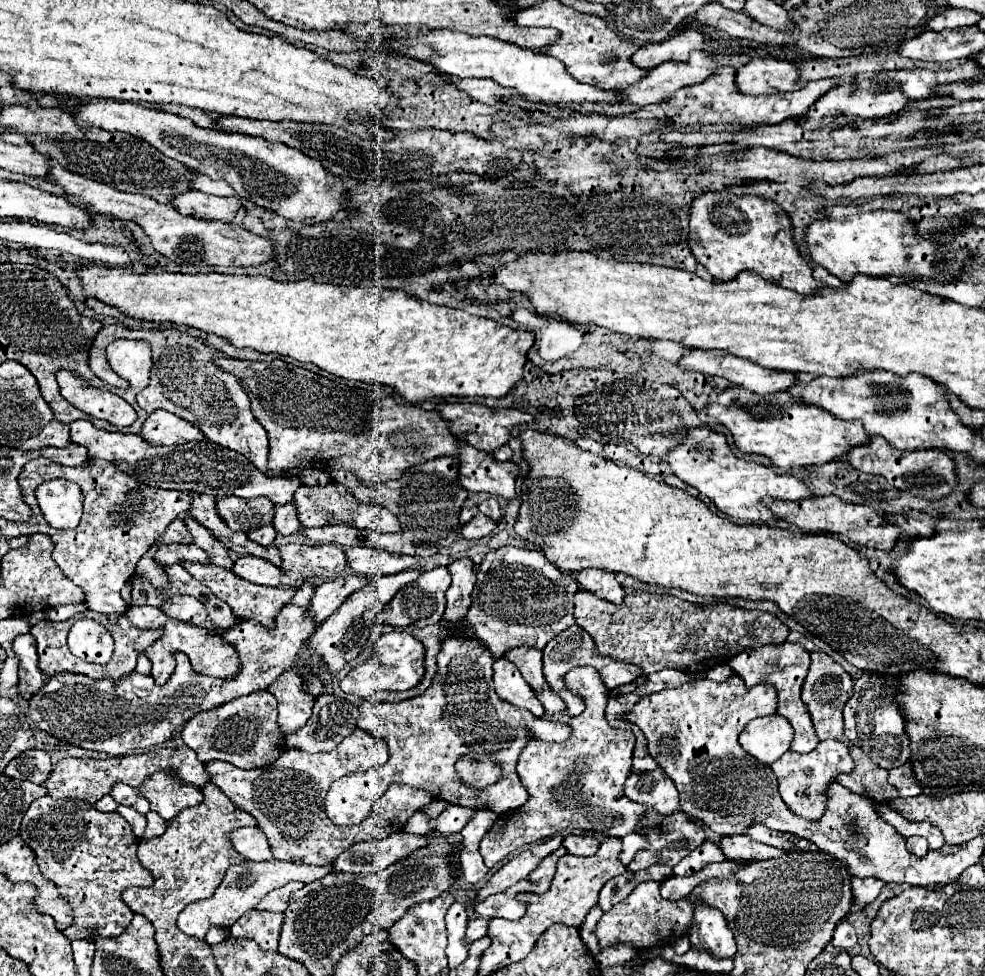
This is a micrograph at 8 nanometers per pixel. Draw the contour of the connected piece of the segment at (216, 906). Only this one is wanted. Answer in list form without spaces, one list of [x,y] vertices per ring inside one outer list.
[[[245,860],[237,866],[231,866],[225,872],[225,878],[221,882],[221,886],[215,890],[215,894],[207,900],[199,900],[193,902],[189,906],[185,906],[185,910],[179,914],[177,918],[177,926],[181,932],[195,936],[195,938],[205,938],[209,926],[219,926],[219,928],[229,928],[231,924],[235,924],[247,910],[255,908],[261,898],[265,898],[271,890],[285,886],[287,882],[299,880],[299,882],[313,882],[319,880],[323,876],[327,876],[331,872],[331,866],[311,866],[305,862],[285,862],[285,860],[267,860],[267,862],[251,862]]]

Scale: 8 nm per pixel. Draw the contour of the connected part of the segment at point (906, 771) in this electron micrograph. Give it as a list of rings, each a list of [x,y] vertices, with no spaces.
[[[905,762],[903,766],[897,766],[889,772],[889,782],[899,790],[901,798],[909,798],[909,796],[917,796],[923,792],[921,782],[915,778],[913,766],[911,762]]]

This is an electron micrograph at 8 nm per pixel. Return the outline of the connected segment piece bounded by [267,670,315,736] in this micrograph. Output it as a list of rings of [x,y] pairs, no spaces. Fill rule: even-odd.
[[[283,672],[269,688],[279,702],[279,728],[285,736],[295,734],[311,716],[315,696],[303,686],[303,678],[295,672]]]

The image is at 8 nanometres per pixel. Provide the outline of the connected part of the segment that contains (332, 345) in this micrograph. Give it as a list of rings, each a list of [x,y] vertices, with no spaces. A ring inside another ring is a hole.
[[[87,266],[79,270],[83,290],[105,304],[111,304],[125,314],[153,322],[187,324],[209,334],[217,334],[233,342],[237,348],[253,348],[259,352],[277,352],[299,362],[311,362],[335,376],[369,384],[395,388],[409,402],[447,396],[493,396],[503,398],[523,378],[527,352],[533,346],[529,330],[511,330],[487,318],[477,318],[465,310],[435,306],[409,296],[403,290],[389,288],[347,288],[339,284],[275,282],[267,276],[237,276],[237,274],[173,274],[161,268],[151,268],[145,274],[135,274],[119,268]]]

